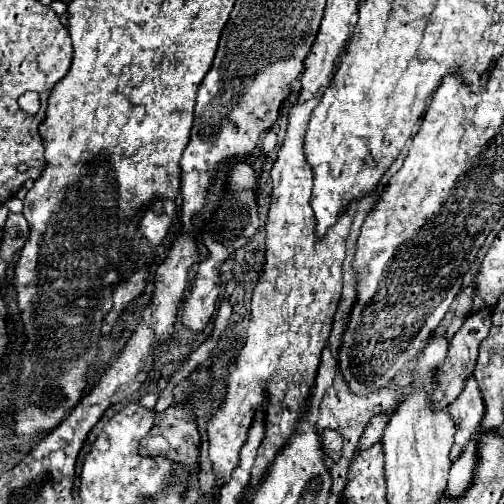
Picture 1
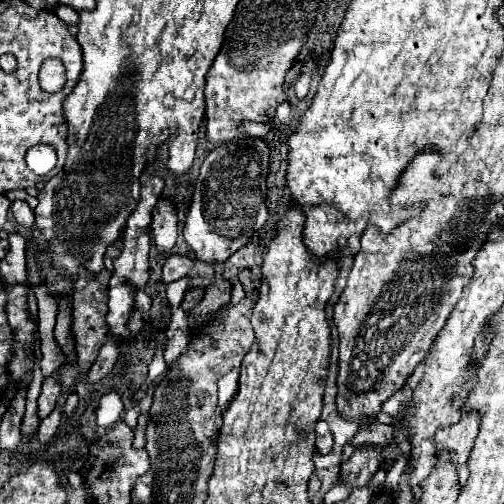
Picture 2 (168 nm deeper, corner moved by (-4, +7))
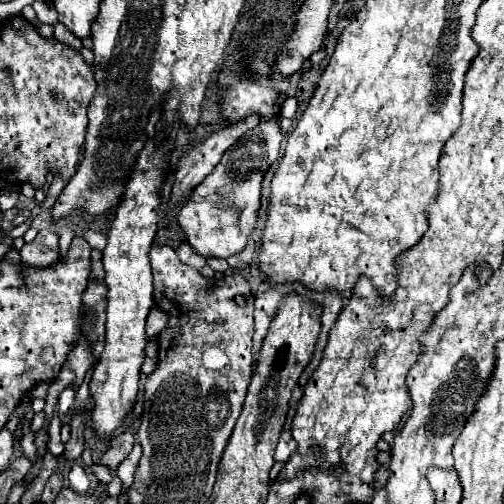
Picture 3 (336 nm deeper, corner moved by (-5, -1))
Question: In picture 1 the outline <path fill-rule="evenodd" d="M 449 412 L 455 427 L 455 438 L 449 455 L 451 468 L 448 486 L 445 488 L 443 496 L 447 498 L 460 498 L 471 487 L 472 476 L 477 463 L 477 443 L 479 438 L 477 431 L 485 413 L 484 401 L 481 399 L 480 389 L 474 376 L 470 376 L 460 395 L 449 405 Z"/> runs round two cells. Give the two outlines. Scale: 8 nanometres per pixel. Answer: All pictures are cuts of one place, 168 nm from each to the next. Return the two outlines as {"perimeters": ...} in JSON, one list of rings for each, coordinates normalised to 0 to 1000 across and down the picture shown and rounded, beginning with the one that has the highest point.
{"perimeters":[[[[933,746],[913,784],[891,804],[891,817],[903,847],[903,869],[891,903],[895,921],[901,921],[950,853],[960,829],[960,796],[940,746]]],[[[944,857],[929,877],[917,903],[905,911],[901,921],[895,921],[889,964],[883,968],[881,986],[913,988],[935,966],[937,944],[946,919],[948,869],[950,861]]]]}

